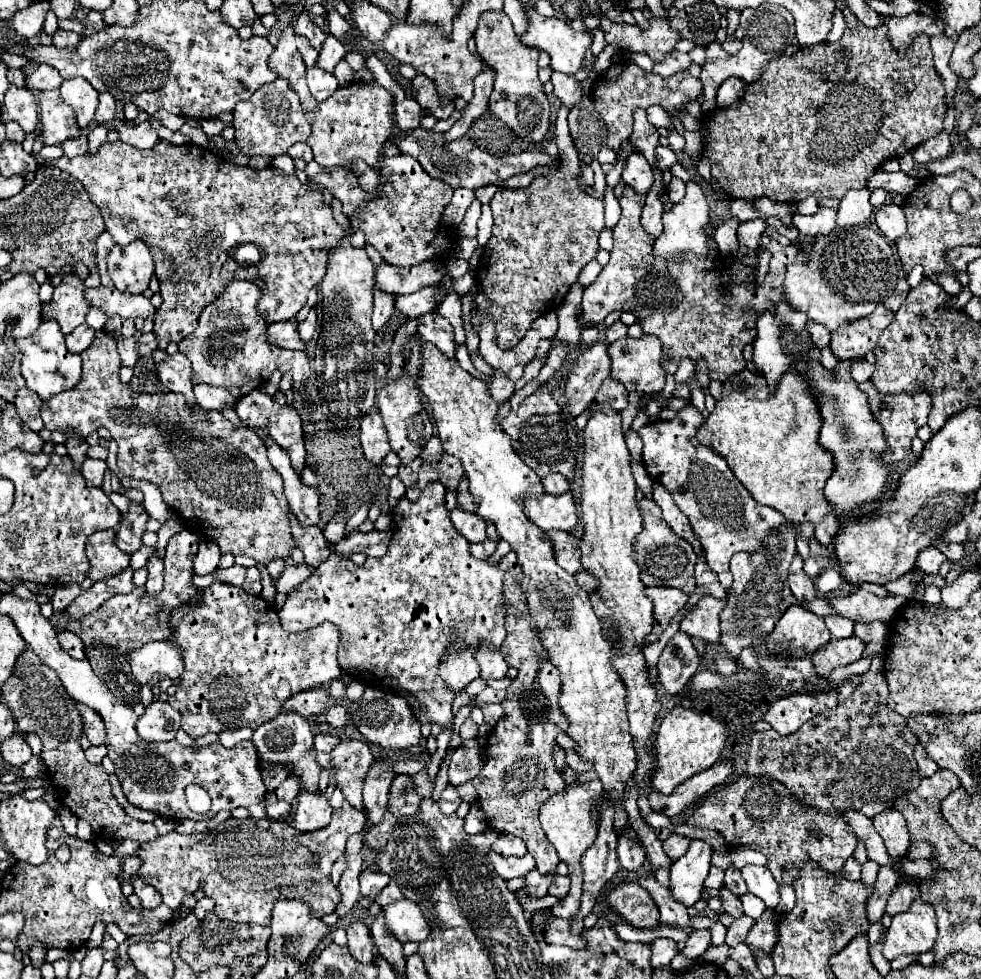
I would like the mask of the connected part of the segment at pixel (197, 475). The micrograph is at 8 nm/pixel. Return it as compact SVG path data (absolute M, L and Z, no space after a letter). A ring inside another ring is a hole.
M99 330L93 344L85 352L81 352L81 358L83 374L79 384L41 404L41 418L47 430L73 430L79 436L88 436L94 432L94 427L105 426L111 432L113 440L119 444L119 470L129 478L155 484L161 490L165 504L181 514L186 522L193 522L193 525L185 526L201 531L203 537L209 536L213 542L219 544L223 554L245 554L263 564L273 558L289 558L291 550L295 548L295 540L289 532L283 480L267 460L263 440L253 430L237 428L223 414L215 410L203 410L198 404L187 408L181 394L133 394L129 386L123 386L119 382L121 360L117 354L117 346L115 340L103 330ZM204 420L205 426L195 426Z

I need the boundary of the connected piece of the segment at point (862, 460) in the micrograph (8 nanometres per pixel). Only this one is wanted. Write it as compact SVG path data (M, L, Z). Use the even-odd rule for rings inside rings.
M785 296L775 304L775 312L763 312L757 316L757 336L755 336L755 352L753 362L757 372L765 376L769 390L777 390L777 384L787 372L799 374L809 382L809 388L819 406L823 426L819 432L819 446L829 450L833 456L833 474L825 484L825 498L833 506L839 518L847 518L853 510L877 502L885 492L889 492L891 468L883 460L887 450L887 442L883 436L881 424L873 418L869 410L867 398L859 384L853 382L847 366L837 366L835 370L827 370L821 364L821 350L813 346L813 340L807 332L805 314L799 310L791 310Z

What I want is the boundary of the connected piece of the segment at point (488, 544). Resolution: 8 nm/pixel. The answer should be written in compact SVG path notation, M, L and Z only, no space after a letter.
M487 538L485 542L471 544L469 550L471 550L471 554L473 554L477 560L487 560L487 558L493 554L495 546L497 546L497 540L489 540L489 538Z

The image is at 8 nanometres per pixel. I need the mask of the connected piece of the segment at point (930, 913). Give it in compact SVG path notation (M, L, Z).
M915 900L903 914L893 916L887 930L883 956L895 960L901 954L923 954L929 952L937 938L937 916L931 904Z

